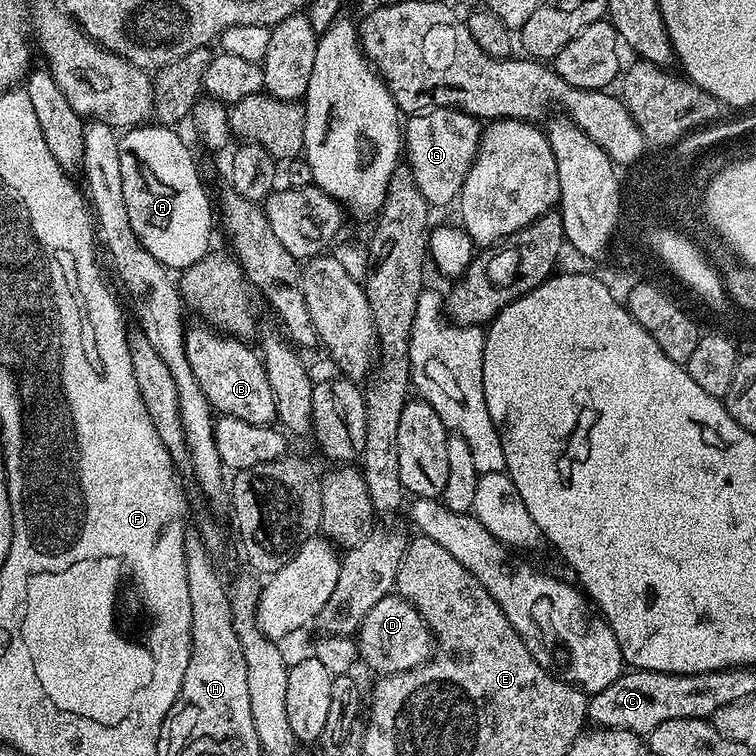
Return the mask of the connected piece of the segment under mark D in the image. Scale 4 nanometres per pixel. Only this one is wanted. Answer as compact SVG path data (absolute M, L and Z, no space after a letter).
M389 594L382 598L382 602L374 602L374 610L370 610L370 614L366 614L366 618L362 618L360 631L355 633L354 639L359 659L363 663L365 660L376 671L376 674L385 676L393 676L395 672L409 672L420 668L423 664L427 664L434 655L434 637L431 630L428 629L428 623L422 618L422 614L418 614L415 606L399 594Z

